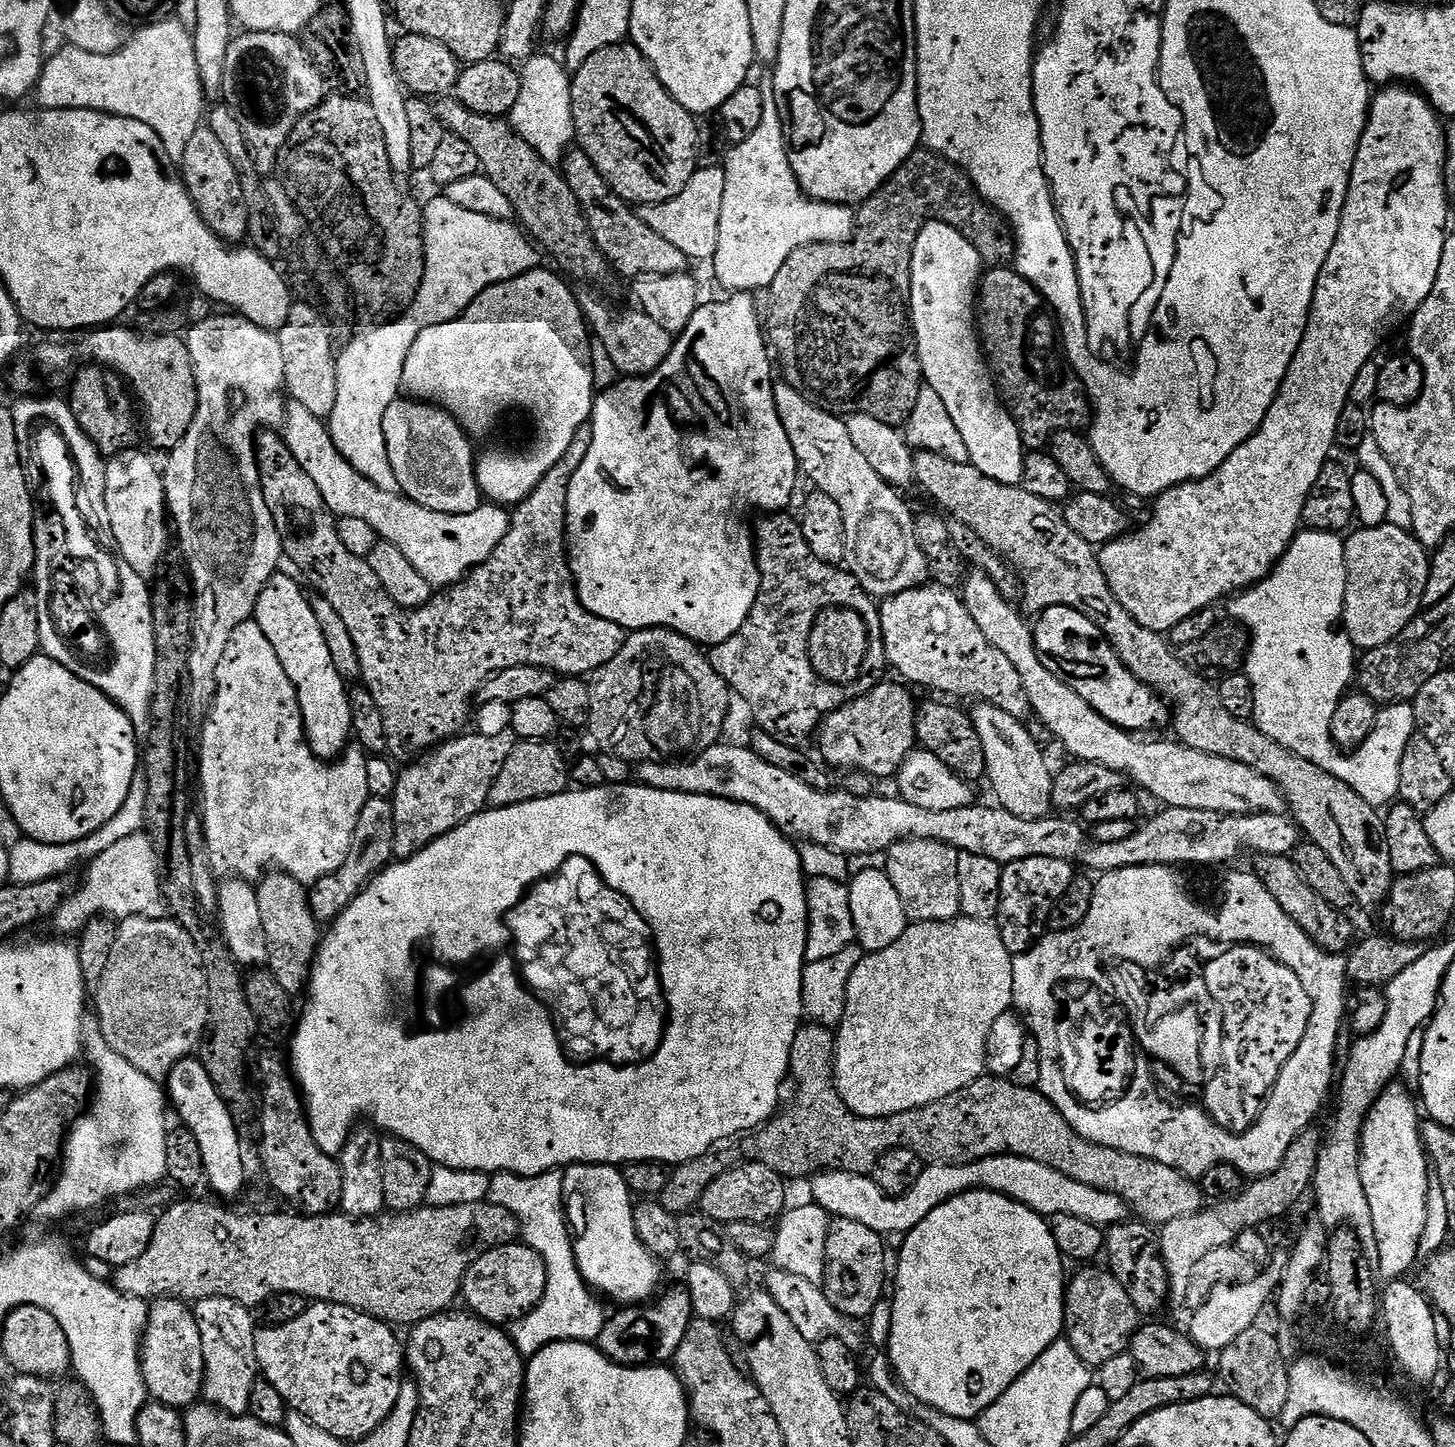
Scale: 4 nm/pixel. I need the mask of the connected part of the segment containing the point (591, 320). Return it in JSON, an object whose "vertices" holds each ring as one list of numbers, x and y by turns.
{"vertices":[[588,286,581,287,576,292,576,301,584,312,585,321,590,325,595,339,606,345,606,351,614,361,617,373,625,377,649,376,670,354,674,343,673,333,662,330,654,318,647,316,643,310,620,313,618,309,611,308,600,296,595,296,593,289]]}

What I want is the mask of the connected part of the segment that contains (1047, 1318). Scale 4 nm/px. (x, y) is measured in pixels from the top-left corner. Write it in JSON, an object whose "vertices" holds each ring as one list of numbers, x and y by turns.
{"vertices":[[977,1190,964,1192,947,1200,942,1206,938,1206,918,1226,903,1237,904,1245,900,1248,900,1261,896,1264,896,1293,890,1296,892,1302,892,1321,886,1337,888,1343,887,1359,892,1365,892,1371,896,1373,896,1379,903,1384,915,1400,946,1414,950,1418,975,1421,992,1405,1014,1386,1019,1376,1029,1370,1036,1359,1050,1347,1057,1343,1065,1331,1064,1322,1064,1293,1066,1291,1066,1275,1064,1276,1065,1257,1058,1250,1058,1242,1054,1242,1052,1225,1045,1217,1040,1216,1034,1210,1022,1206,1017,1200,1011,1200,997,1192]]}

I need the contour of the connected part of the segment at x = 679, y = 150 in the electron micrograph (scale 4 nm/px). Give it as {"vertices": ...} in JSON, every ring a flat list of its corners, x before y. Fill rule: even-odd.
{"vertices":[[631,42,606,46,590,55,572,76,572,117,574,118,574,140,579,151,590,158,590,162,602,174,614,194,633,206,661,204,678,198,682,190,694,178,698,158,698,120,686,106,682,106,662,86,654,66]]}

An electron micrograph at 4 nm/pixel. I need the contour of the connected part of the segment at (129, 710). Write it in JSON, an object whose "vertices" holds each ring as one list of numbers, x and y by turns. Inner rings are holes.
{"vertices":[[128,567,123,571,123,596,116,600,116,608,108,612,108,628,116,632,116,684,104,684,96,687,102,690,130,718,136,728,137,737,148,734,148,725,152,723,150,706,154,694,154,618,152,617,152,589,145,577,134,574]]}

